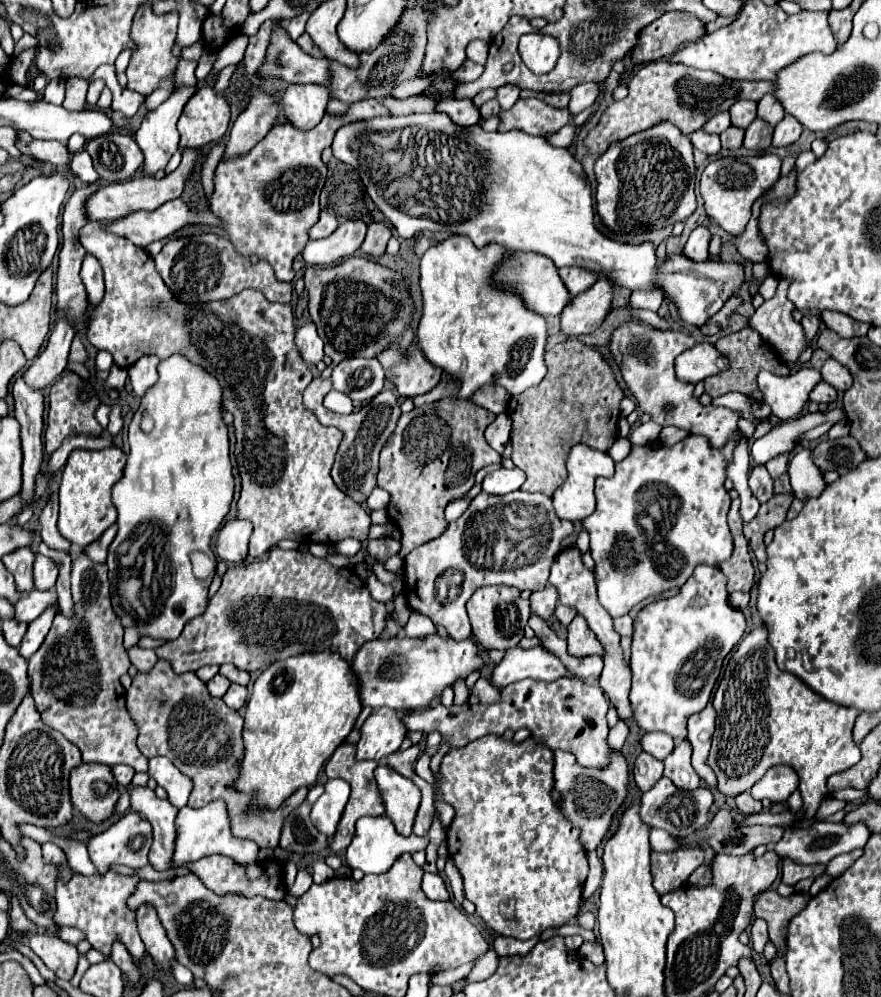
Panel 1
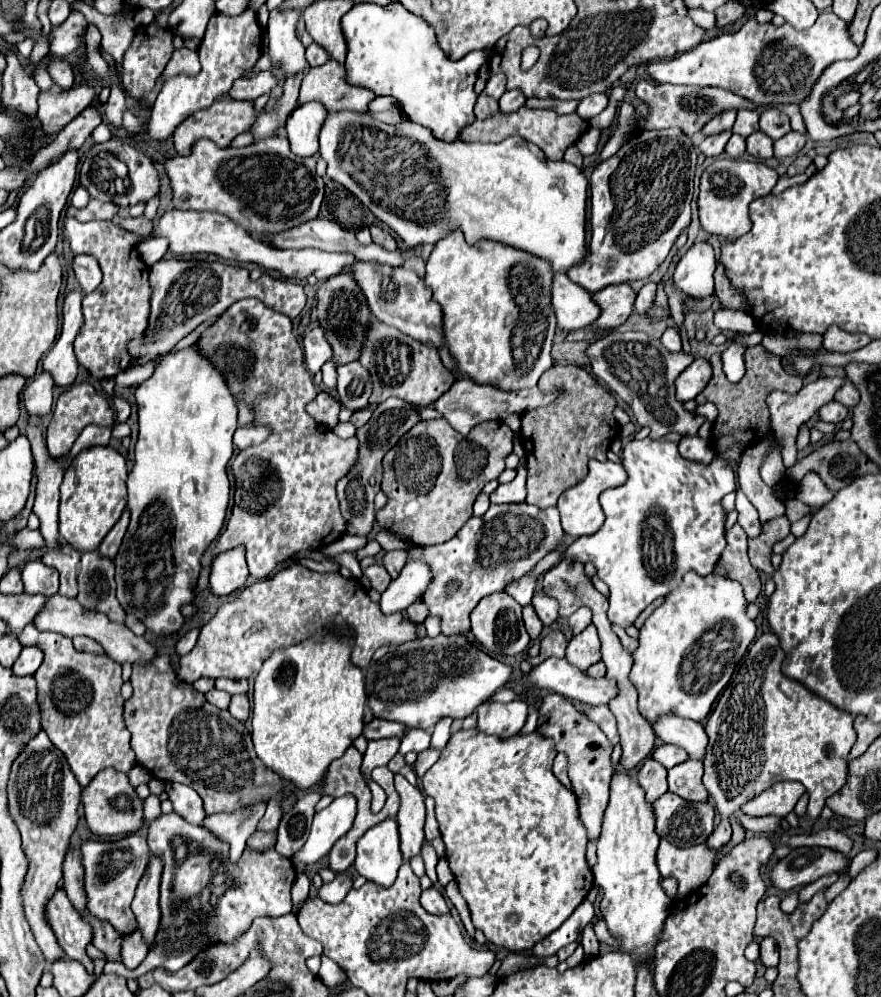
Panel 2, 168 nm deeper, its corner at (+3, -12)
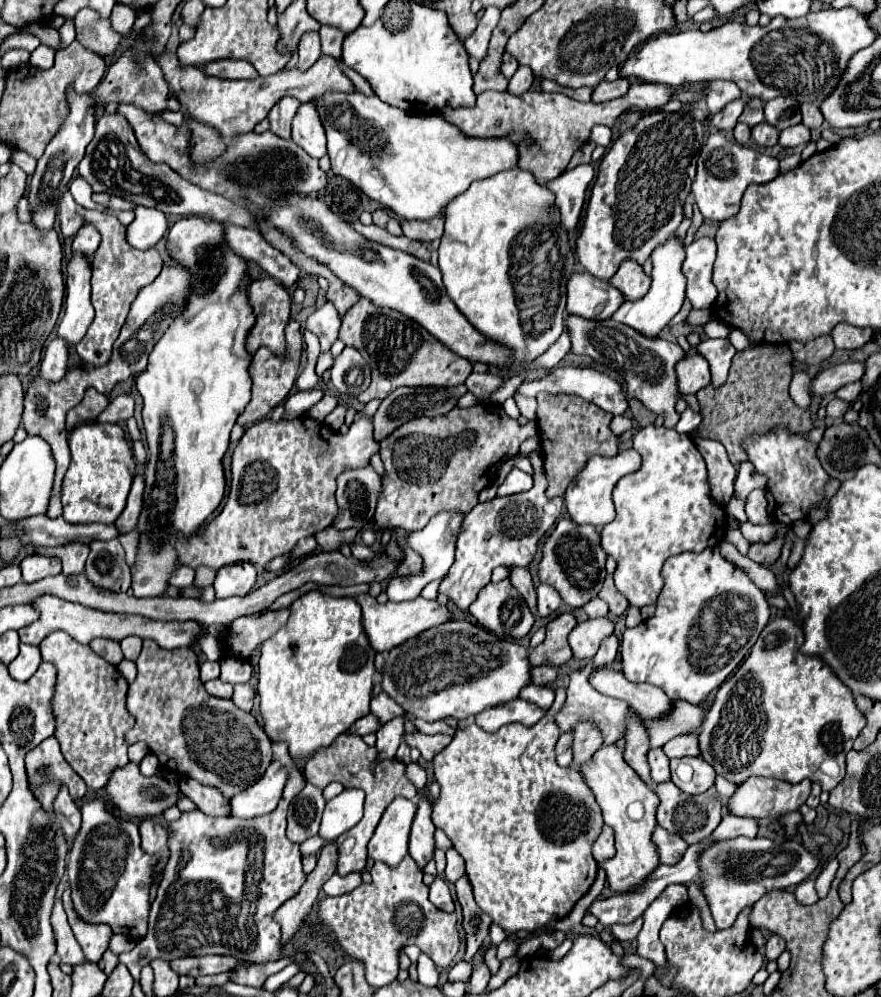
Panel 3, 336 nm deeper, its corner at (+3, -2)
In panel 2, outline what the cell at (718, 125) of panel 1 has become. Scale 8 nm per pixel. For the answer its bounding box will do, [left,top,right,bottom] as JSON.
[703,109,737,135]

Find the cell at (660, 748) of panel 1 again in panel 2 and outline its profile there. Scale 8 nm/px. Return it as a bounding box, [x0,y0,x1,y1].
[653,745,689,769]

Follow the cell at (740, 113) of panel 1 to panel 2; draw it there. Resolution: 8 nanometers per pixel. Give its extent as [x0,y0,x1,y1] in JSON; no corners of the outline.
[733,109,759,137]

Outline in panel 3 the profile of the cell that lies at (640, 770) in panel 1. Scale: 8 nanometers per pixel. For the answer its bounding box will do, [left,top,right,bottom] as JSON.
[647,749,671,785]

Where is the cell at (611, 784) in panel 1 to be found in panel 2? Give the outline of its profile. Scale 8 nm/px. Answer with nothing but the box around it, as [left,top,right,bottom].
[553,753,571,789]

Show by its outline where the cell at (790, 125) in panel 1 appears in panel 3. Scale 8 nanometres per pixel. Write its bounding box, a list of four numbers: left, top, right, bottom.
[779,123,811,147]

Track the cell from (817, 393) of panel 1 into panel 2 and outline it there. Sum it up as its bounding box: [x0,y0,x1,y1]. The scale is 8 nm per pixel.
[819,401,849,423]

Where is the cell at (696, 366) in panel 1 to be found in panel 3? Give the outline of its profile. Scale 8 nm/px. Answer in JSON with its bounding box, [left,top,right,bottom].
[677,353,711,395]

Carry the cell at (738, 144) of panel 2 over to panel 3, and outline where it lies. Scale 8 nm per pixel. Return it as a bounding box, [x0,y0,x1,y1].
[733,123,751,145]

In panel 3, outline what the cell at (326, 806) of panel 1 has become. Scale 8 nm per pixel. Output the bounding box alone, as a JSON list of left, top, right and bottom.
[317,789,365,843]

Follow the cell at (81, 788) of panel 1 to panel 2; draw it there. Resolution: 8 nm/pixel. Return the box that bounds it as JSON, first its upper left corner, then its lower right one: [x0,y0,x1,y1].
[83,769,143,835]

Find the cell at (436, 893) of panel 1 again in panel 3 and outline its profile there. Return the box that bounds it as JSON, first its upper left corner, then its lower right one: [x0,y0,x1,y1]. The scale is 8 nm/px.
[429,877,453,911]

